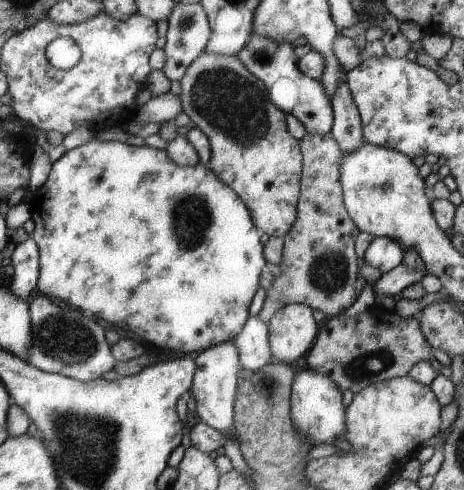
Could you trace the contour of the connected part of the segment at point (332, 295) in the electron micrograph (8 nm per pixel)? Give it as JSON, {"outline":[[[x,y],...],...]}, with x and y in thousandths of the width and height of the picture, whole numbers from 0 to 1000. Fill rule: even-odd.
{"outline":[[[713,271],[668,276],[642,286],[651,345],[642,380],[636,453],[608,482],[610,514],[601,563],[588,567],[554,649],[571,661],[614,620],[644,618],[675,635],[690,633],[700,651],[737,639],[765,608],[765,555],[774,547],[761,498],[776,469],[761,457],[739,420],[731,376],[731,335],[737,310]]]}

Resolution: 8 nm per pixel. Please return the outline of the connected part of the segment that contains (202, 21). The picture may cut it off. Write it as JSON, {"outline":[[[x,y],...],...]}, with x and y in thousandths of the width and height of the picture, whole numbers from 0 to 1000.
{"outline":[[[390,2],[377,6],[373,20],[360,33],[360,61],[356,65],[356,90],[349,98],[356,112],[356,127],[347,147],[360,163],[388,163],[403,135],[440,104],[453,57],[448,41],[431,6],[394,8]]]}

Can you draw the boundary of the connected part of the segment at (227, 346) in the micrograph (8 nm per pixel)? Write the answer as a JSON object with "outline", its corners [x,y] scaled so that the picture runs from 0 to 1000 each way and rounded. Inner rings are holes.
{"outline":[[[489,694],[420,722],[418,737],[420,759],[414,767],[407,804],[416,808],[420,818],[427,857],[481,886],[485,898],[478,910],[485,918],[483,929],[494,935],[502,957],[513,957],[526,965],[530,947],[511,914],[500,855],[511,763],[515,763],[517,753],[511,710],[502,706],[502,694]]]}

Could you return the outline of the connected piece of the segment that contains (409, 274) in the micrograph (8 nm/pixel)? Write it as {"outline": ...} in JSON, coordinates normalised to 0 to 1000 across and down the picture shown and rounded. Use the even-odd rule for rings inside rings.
{"outline":[[[864,537],[860,543],[849,543],[843,551],[823,557],[821,563],[797,582],[800,592],[804,592],[806,600],[819,598],[853,608],[873,584],[905,573],[914,559],[916,551],[897,555],[890,547],[881,547],[881,543],[873,543],[873,539]]]}

